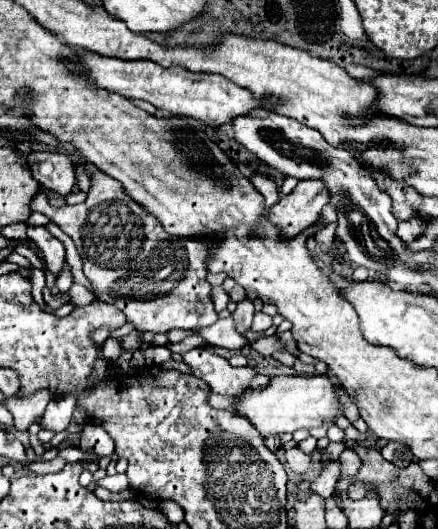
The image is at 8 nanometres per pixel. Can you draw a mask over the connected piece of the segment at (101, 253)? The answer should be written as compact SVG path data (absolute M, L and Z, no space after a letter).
M95 170L83 204L55 208L47 202L47 196L39 192L33 198L31 208L47 214L73 238L85 262L83 272L95 286L97 298L121 308L135 330L153 334L169 332L173 328L193 330L211 326L217 320L209 296L211 284L205 280L205 260L211 254L213 242L169 236L163 226L137 206L111 176Z

